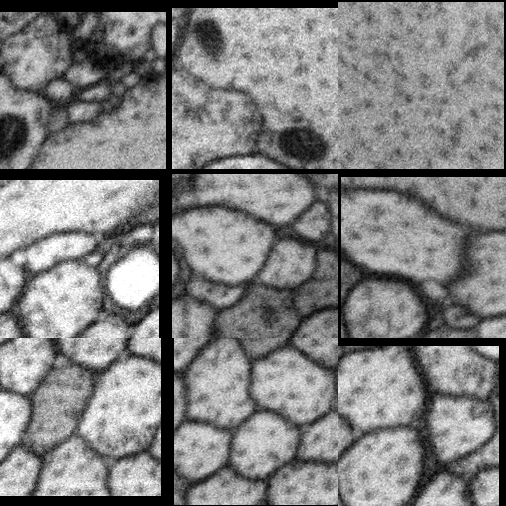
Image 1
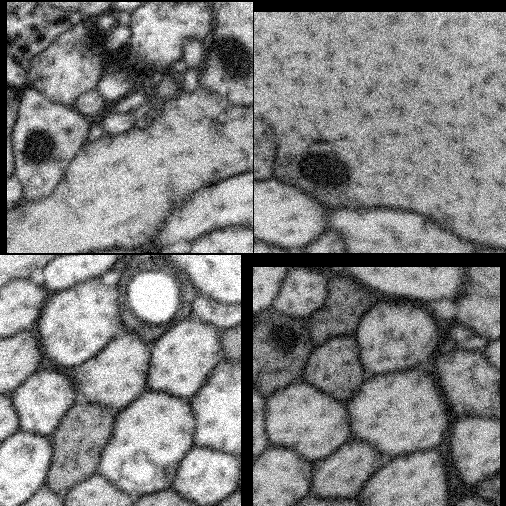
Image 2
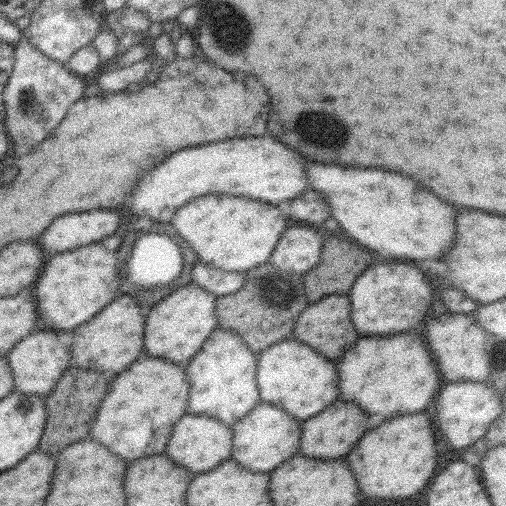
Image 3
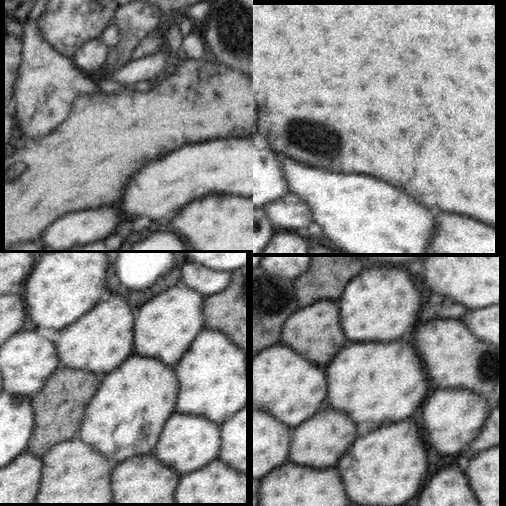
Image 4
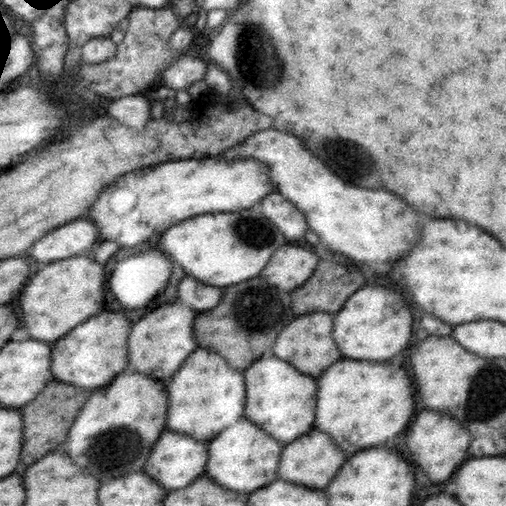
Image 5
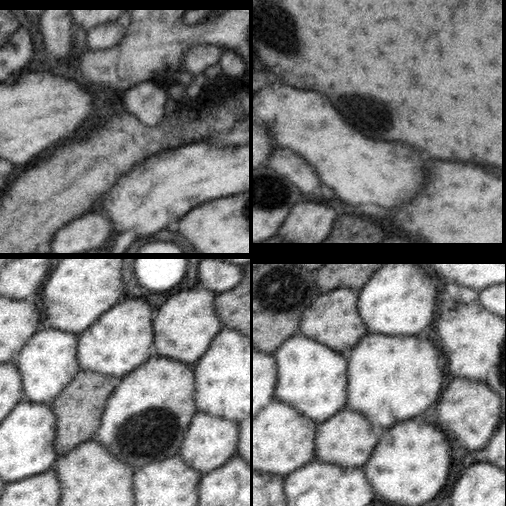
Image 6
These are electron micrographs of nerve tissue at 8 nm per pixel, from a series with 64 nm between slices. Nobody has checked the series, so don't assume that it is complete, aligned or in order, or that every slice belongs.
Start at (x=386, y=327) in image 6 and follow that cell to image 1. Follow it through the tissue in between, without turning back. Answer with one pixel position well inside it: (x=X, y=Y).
(x=378, y=313)

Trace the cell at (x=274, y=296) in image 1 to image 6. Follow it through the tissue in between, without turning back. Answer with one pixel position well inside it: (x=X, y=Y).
(x=267, y=311)

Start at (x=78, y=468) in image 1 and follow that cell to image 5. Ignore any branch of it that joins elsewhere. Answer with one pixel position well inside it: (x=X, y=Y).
(x=60, y=498)

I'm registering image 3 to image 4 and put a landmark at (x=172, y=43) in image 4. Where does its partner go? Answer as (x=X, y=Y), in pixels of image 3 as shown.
(x=167, y=47)

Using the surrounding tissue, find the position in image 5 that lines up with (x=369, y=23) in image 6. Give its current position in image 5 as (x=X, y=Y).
(x=363, y=73)

